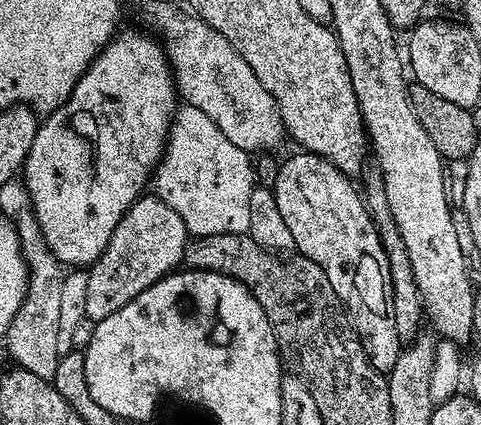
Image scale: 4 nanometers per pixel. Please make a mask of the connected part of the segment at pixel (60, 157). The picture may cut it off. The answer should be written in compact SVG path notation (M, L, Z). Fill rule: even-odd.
M121 29L101 50L100 55L89 64L88 71L80 77L66 101L56 110L51 111L45 117L48 118L45 122L43 119L37 125L34 144L30 144L30 152L22 167L22 177L30 194L30 200L34 204L34 216L38 220L38 228L42 228L42 236L46 236L46 244L50 244L54 256L65 267L88 268L98 260L98 256L102 256L106 244L110 244L110 236L114 236L114 228L118 228L118 220L122 220L122 216L136 203L136 199L145 193L154 168L159 166L164 156L164 148L168 145L168 131L172 128L172 120L178 109L176 84L172 81L172 68L168 64L167 56L164 55L163 45L151 33L143 29L140 29L141 31L123 30Z

